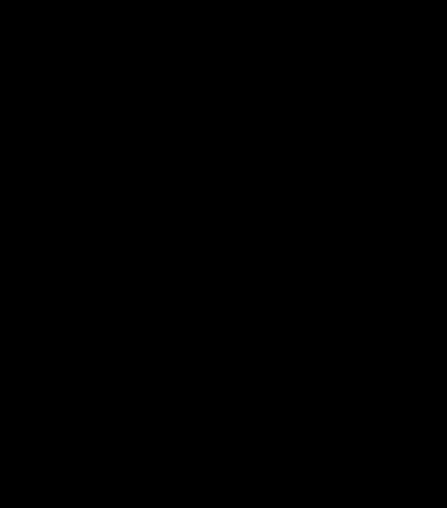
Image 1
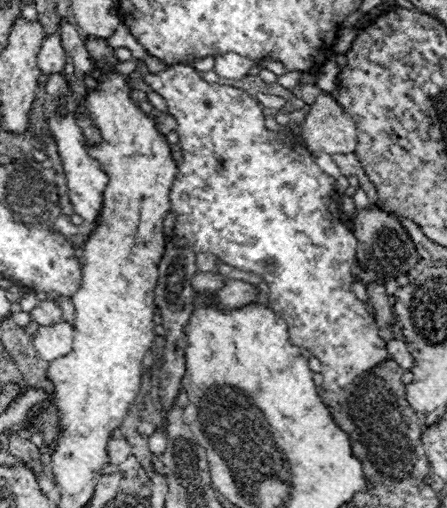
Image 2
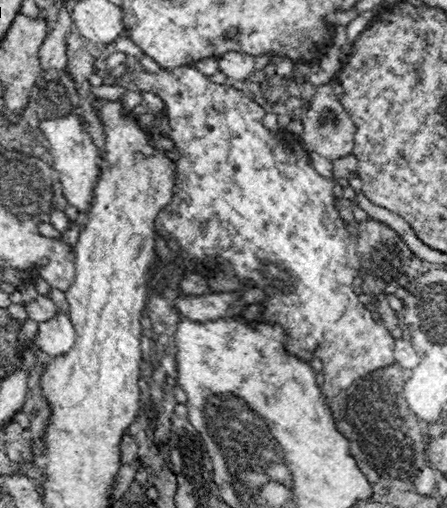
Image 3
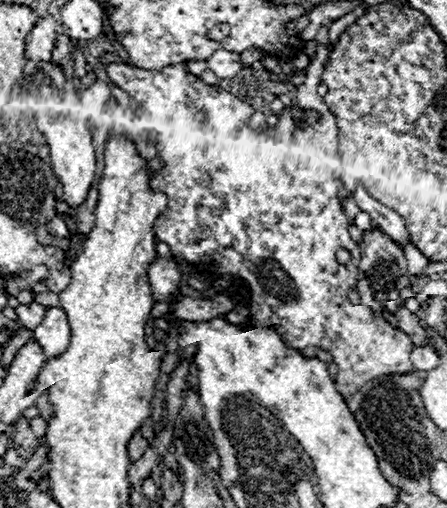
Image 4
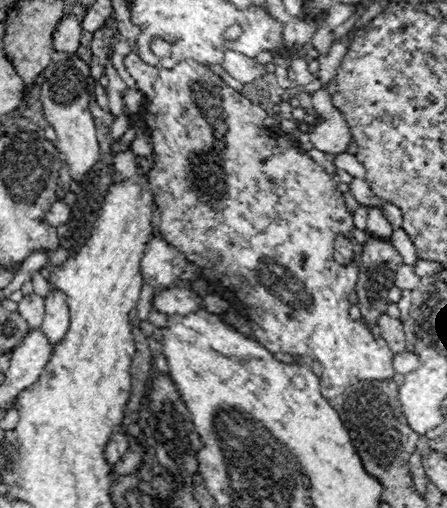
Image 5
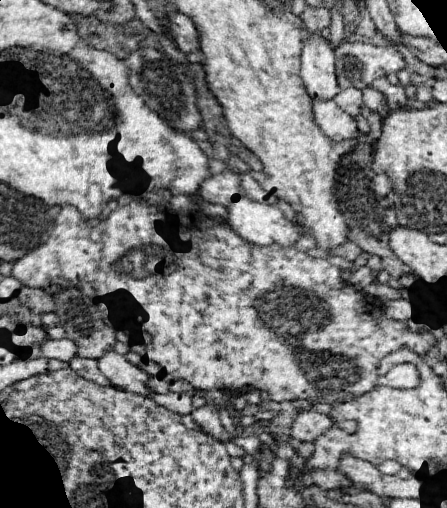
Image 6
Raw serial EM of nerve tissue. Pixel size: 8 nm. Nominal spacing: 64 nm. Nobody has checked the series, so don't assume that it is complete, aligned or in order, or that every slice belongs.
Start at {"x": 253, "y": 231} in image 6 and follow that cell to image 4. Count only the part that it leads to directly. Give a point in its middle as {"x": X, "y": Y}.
{"x": 164, "y": 275}

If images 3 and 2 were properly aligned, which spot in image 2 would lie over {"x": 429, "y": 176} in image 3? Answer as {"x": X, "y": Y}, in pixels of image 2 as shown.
{"x": 433, "y": 173}

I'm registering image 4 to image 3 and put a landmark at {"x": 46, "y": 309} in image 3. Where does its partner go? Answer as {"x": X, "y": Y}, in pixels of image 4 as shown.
{"x": 43, "y": 317}

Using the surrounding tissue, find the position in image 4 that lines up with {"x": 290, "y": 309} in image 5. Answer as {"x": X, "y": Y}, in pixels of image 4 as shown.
{"x": 285, "y": 312}

